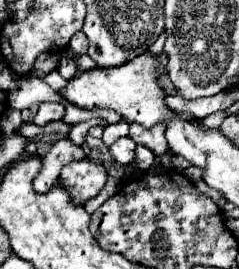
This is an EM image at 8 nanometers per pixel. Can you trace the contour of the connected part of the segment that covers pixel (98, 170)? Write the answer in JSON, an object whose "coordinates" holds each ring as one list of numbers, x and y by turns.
{"coordinates":[[88,159,70,163,60,173,60,185,70,193,74,205,84,205,88,199,96,197,102,191,106,179,106,169]]}

